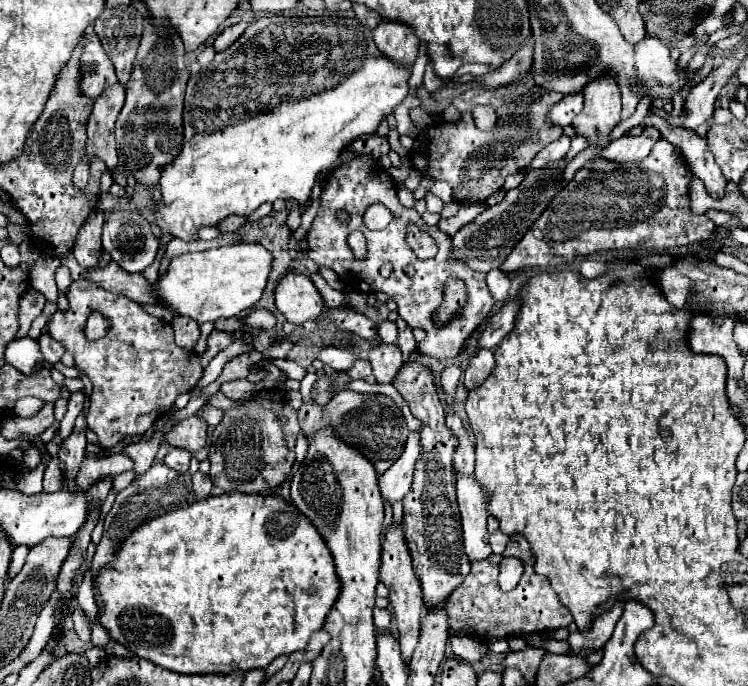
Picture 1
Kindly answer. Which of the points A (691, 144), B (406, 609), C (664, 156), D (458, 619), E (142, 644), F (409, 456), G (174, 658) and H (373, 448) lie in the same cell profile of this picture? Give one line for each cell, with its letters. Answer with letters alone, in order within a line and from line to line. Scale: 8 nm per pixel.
A
B
C
D
E G
F
H

